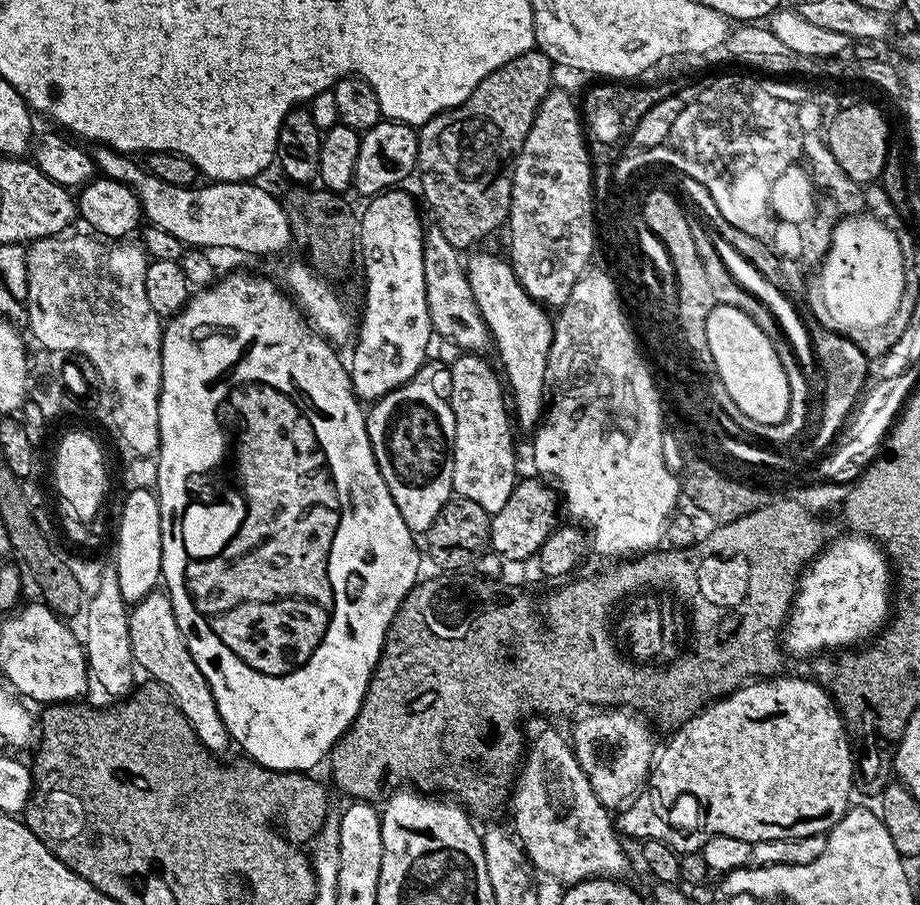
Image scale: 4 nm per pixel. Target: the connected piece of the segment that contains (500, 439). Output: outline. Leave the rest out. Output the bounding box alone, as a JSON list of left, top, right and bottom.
[450,354,518,514]

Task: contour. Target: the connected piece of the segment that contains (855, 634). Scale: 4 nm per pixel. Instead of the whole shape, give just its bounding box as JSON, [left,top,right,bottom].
[782,534,894,658]

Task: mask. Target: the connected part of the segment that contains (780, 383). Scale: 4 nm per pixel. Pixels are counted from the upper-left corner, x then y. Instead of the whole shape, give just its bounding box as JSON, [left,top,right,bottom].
[704,304,790,426]

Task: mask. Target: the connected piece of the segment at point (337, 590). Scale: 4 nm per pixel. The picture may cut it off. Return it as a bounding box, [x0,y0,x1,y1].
[154,272,422,772]

